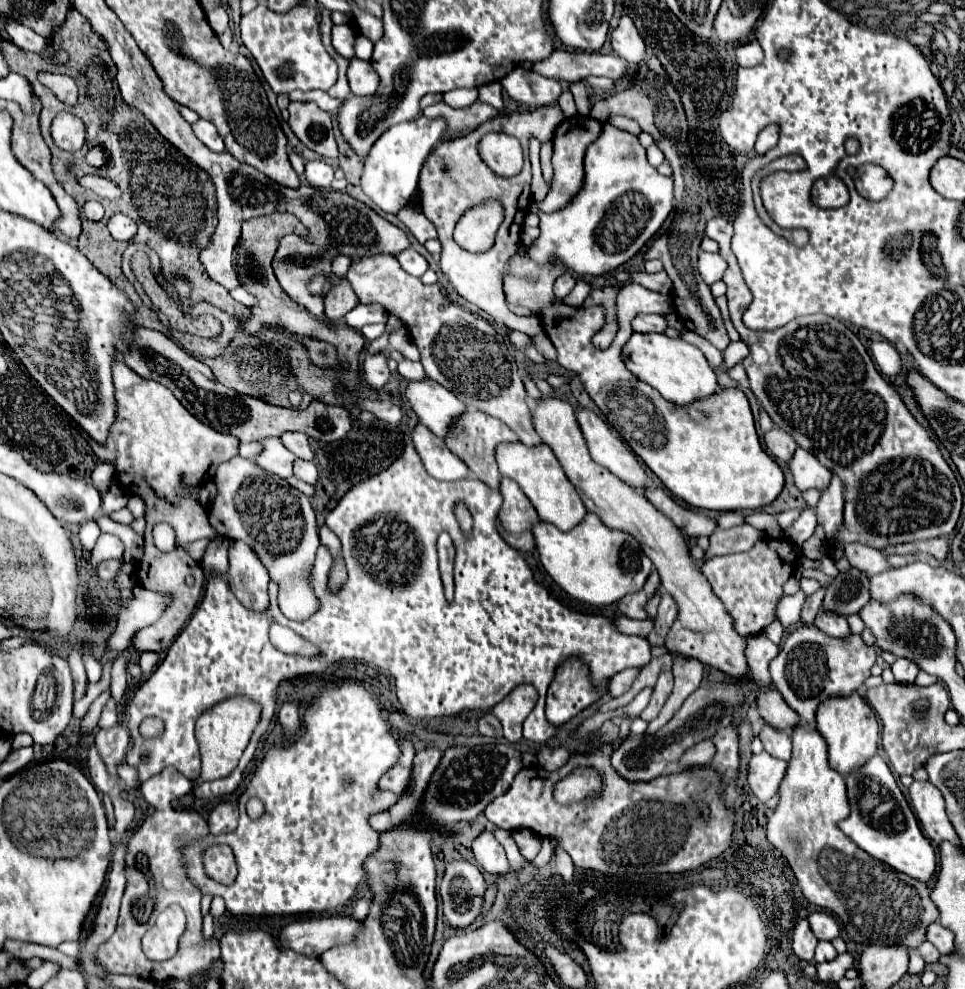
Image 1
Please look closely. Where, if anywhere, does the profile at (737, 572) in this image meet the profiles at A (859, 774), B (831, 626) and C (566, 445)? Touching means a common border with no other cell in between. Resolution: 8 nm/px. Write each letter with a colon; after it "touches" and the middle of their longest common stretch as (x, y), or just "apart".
A: apart
B: apart
C: touches (722, 603)

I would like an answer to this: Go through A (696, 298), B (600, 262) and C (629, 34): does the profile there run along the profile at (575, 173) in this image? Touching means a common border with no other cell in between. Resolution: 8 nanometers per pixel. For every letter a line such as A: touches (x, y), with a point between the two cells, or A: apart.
A: touches (595, 119)
B: touches (583, 179)
C: apart

